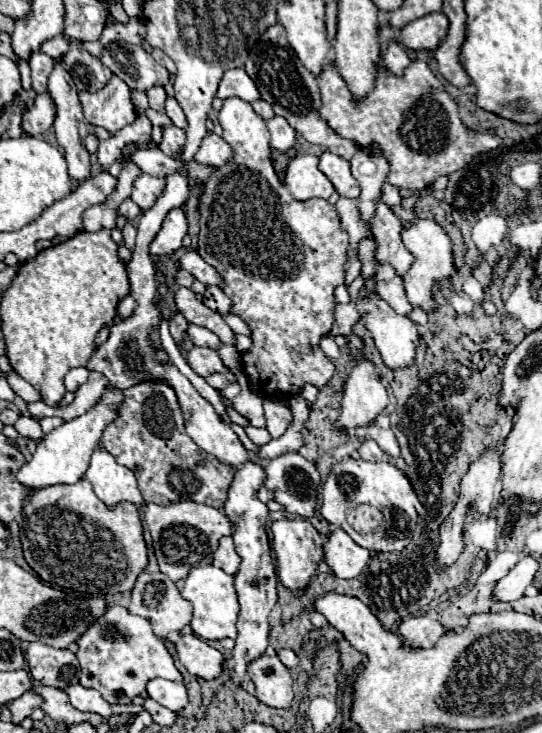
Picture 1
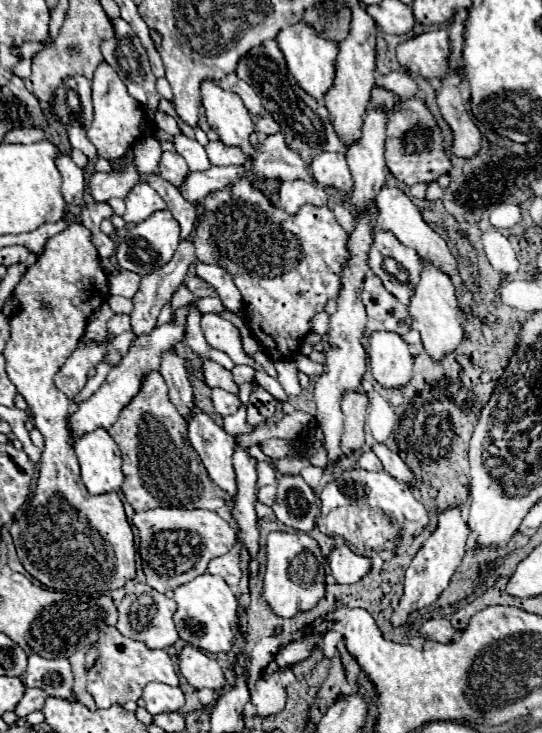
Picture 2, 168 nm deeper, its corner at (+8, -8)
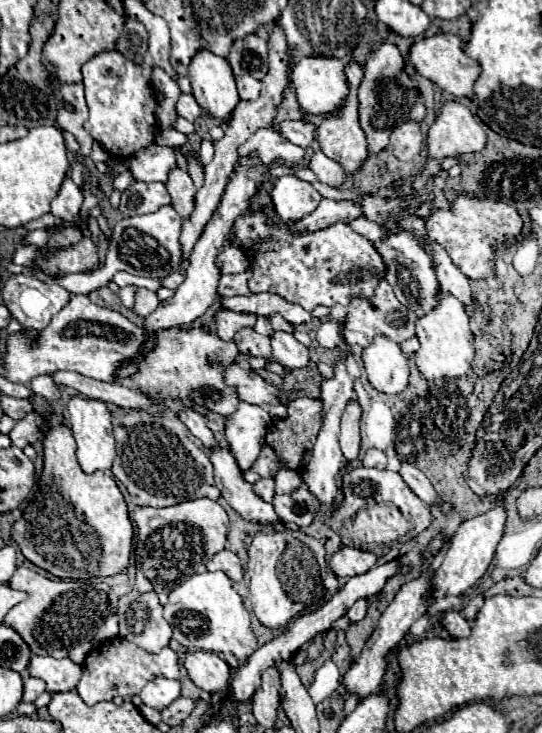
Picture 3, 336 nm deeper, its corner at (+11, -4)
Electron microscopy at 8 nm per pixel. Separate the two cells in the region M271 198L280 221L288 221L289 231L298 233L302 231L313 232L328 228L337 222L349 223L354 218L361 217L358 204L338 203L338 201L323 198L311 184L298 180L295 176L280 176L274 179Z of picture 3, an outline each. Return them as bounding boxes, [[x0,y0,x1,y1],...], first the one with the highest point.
[[271,176,323,221],[288,198,361,233]]

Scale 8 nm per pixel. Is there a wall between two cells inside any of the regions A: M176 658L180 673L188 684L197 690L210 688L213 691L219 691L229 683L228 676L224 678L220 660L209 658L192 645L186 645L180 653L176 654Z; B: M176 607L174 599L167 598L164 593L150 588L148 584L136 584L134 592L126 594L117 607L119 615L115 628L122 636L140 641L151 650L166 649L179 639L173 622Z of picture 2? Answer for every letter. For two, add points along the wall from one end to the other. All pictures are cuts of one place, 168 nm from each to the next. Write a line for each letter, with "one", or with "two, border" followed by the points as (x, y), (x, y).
A: one
B: one

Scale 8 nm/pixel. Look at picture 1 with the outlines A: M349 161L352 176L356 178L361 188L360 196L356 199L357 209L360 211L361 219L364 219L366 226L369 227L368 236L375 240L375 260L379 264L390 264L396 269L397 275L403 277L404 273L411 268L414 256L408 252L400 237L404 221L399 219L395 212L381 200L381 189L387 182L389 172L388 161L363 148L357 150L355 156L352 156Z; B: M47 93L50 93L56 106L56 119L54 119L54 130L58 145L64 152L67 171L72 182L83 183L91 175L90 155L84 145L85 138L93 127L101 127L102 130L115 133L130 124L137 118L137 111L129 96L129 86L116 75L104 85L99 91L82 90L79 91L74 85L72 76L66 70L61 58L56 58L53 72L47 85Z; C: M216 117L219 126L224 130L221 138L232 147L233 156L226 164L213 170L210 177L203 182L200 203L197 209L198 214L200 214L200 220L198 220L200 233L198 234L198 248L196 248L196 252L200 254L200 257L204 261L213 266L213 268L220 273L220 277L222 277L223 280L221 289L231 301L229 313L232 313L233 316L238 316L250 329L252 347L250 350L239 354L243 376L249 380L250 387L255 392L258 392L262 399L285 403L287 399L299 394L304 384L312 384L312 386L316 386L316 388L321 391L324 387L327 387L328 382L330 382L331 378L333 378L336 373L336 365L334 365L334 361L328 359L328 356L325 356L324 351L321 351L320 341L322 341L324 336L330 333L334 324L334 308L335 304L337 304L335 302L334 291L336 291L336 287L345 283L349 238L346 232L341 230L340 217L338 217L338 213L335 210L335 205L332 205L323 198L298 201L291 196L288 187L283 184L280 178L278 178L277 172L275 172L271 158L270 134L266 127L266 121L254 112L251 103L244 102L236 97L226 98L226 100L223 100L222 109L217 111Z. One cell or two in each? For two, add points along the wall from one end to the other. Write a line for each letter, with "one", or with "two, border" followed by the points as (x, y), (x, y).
A: two, border (380, 199), (374, 203), (374, 213), (366, 224)
B: two, border (79, 91), (78, 99), (83, 118), (91, 128)
C: one

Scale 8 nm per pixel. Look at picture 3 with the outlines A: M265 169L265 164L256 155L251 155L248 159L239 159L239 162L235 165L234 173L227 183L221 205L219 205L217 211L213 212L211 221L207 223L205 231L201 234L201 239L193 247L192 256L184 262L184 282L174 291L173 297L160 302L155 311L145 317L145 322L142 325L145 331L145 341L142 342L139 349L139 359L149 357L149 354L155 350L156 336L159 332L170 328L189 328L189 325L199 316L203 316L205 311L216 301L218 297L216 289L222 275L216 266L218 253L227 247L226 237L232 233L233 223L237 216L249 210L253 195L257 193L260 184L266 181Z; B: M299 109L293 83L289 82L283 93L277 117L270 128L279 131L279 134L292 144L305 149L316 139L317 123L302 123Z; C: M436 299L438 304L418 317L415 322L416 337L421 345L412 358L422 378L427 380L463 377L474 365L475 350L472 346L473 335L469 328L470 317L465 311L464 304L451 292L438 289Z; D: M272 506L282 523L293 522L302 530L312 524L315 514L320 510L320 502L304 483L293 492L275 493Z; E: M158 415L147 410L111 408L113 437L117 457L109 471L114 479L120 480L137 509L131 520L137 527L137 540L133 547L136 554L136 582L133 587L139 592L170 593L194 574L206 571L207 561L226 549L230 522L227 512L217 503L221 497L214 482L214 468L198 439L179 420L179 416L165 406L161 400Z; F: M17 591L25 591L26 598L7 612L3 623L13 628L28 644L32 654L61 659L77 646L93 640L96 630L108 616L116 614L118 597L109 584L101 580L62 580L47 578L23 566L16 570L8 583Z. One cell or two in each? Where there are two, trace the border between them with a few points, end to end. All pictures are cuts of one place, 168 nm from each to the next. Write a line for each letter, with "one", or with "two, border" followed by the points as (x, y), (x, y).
A: one
B: two, border (300, 119), (282, 120), (278, 124), (278, 130)
C: one
D: one
E: two, border (216, 501), (207, 496), (186, 499), (163, 507), (138, 507)
F: one

